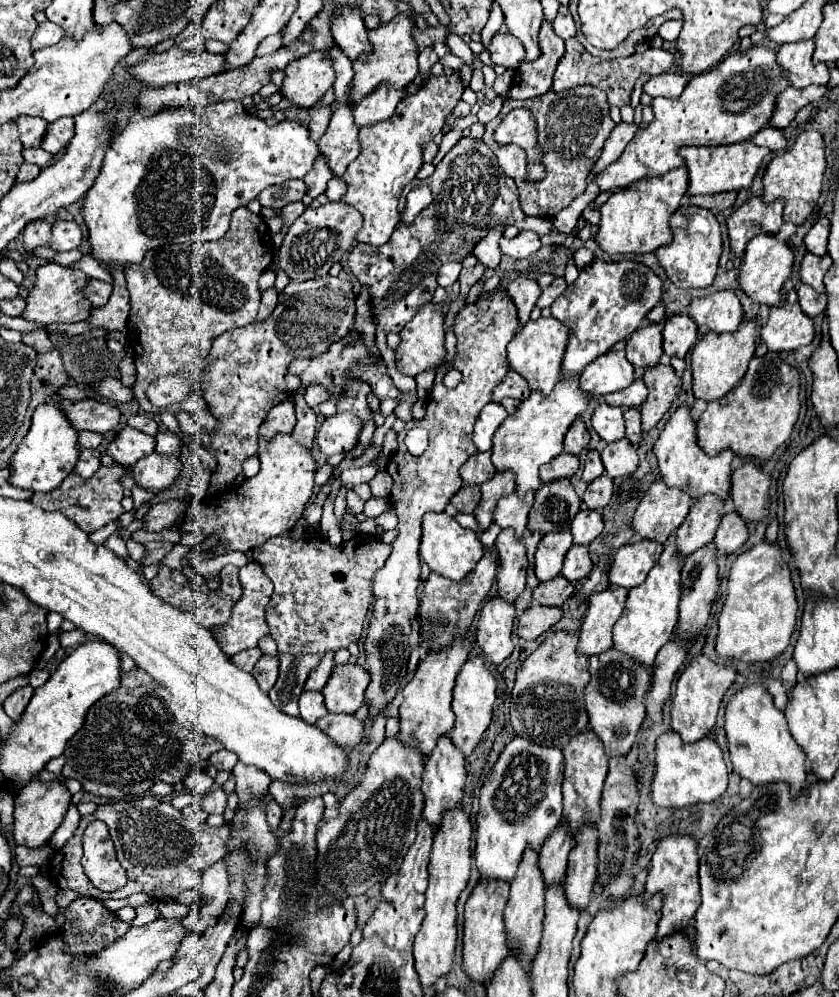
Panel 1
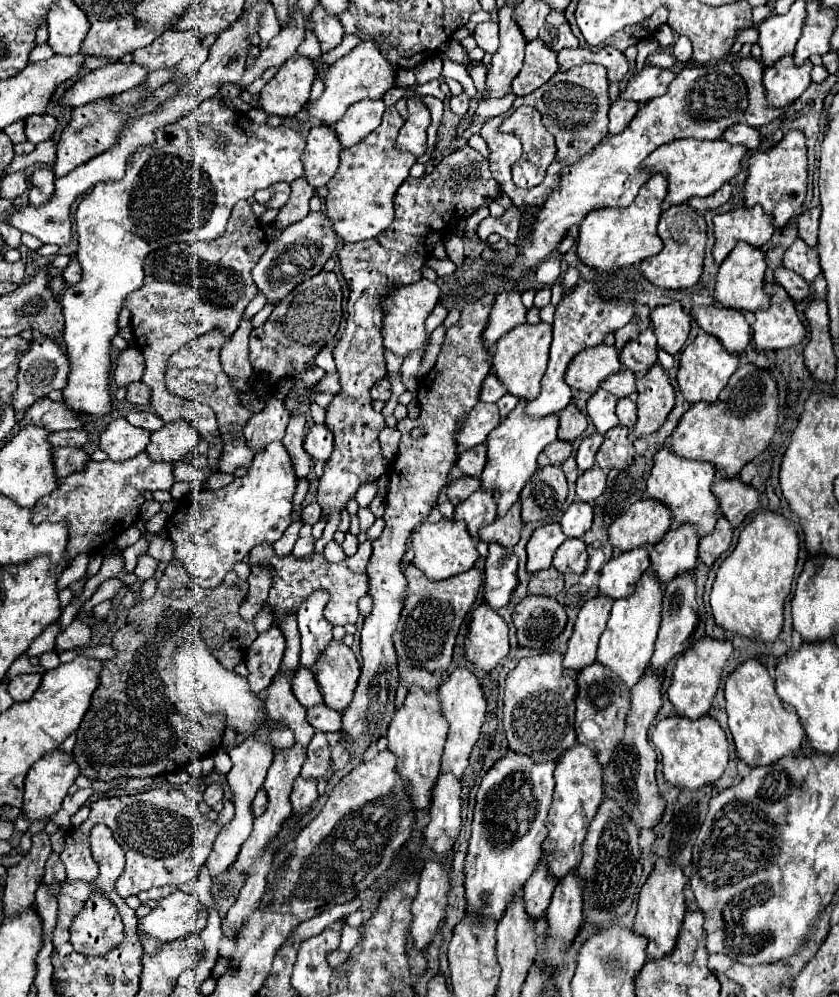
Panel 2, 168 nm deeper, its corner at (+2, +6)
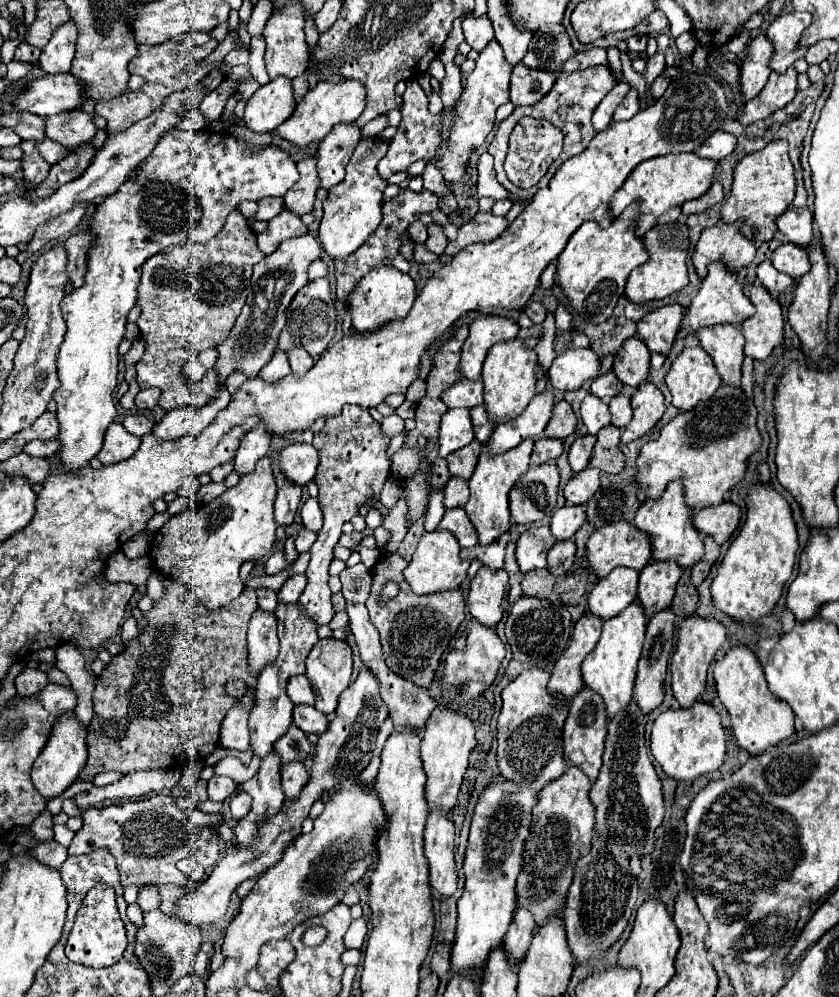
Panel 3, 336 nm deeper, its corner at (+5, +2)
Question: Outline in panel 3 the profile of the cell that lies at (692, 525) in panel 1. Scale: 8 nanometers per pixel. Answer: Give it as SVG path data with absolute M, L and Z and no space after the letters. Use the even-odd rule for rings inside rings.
M647 564L647 568L643 568L639 576L639 602L647 618L671 606L679 578L681 572L675 564Z

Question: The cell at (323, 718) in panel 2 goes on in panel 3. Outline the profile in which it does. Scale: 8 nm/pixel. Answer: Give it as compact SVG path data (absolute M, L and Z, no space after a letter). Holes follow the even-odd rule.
M295 706L293 708L293 722L305 734L323 734L327 730L327 718L313 706Z

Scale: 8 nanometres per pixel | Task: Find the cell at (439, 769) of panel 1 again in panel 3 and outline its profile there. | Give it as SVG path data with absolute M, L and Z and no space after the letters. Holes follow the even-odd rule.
M433 810L425 824L423 844L429 862L429 884L443 898L453 896L457 890L453 836L455 836L453 820L443 812Z

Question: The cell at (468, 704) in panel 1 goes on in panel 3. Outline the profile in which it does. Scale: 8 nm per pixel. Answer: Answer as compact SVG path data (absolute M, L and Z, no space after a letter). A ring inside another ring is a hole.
M445 706L435 708L431 712L427 726L423 730L423 740L421 740L421 762L423 762L423 770L427 772L425 800L427 800L429 810L439 808L445 814L451 812L451 808L457 802L459 786L463 782L467 760L473 748L475 748L475 728L469 718Z

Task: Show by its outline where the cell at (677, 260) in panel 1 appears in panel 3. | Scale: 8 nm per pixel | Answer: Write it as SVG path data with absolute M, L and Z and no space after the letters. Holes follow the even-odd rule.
M677 220L675 224L661 224L651 228L643 236L643 244L649 252L649 260L629 274L625 284L625 298L629 298L635 304L643 304L651 300L661 300L689 284L685 266L689 254L689 228L681 220Z

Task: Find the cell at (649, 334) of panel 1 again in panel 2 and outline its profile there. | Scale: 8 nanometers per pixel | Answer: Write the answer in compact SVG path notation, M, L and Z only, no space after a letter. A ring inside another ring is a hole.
M648 328L648 330L640 332L634 340L630 340L620 350L620 362L622 362L622 366L630 368L634 374L638 374L638 372L642 374L656 364L656 352L658 352L656 336L654 336L654 330Z

